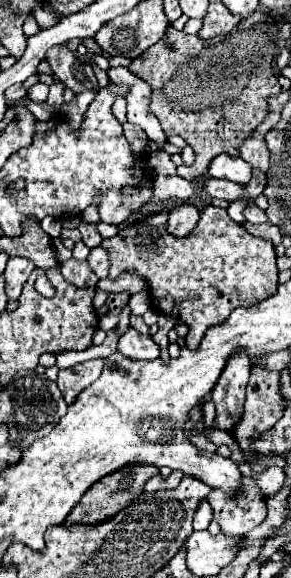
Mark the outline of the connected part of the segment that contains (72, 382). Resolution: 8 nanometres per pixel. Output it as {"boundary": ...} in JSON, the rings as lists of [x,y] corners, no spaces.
{"boundary":[[[91,359],[91,361],[79,363],[71,369],[65,369],[65,371],[59,371],[58,367],[54,365],[46,369],[45,374],[52,381],[57,379],[57,385],[59,385],[67,405],[71,405],[85,387],[89,387],[93,381],[99,379],[103,365],[105,365],[103,359]]]}

